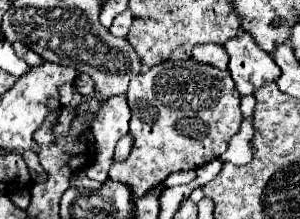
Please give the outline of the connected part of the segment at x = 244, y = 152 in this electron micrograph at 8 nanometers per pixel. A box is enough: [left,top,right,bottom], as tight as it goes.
[222,118,254,164]

